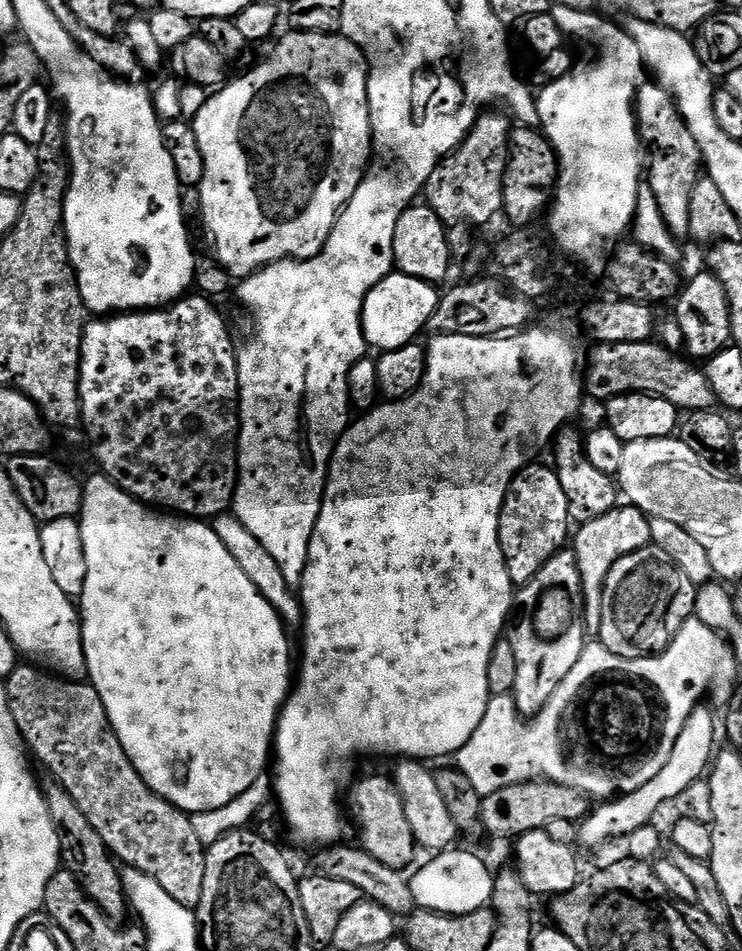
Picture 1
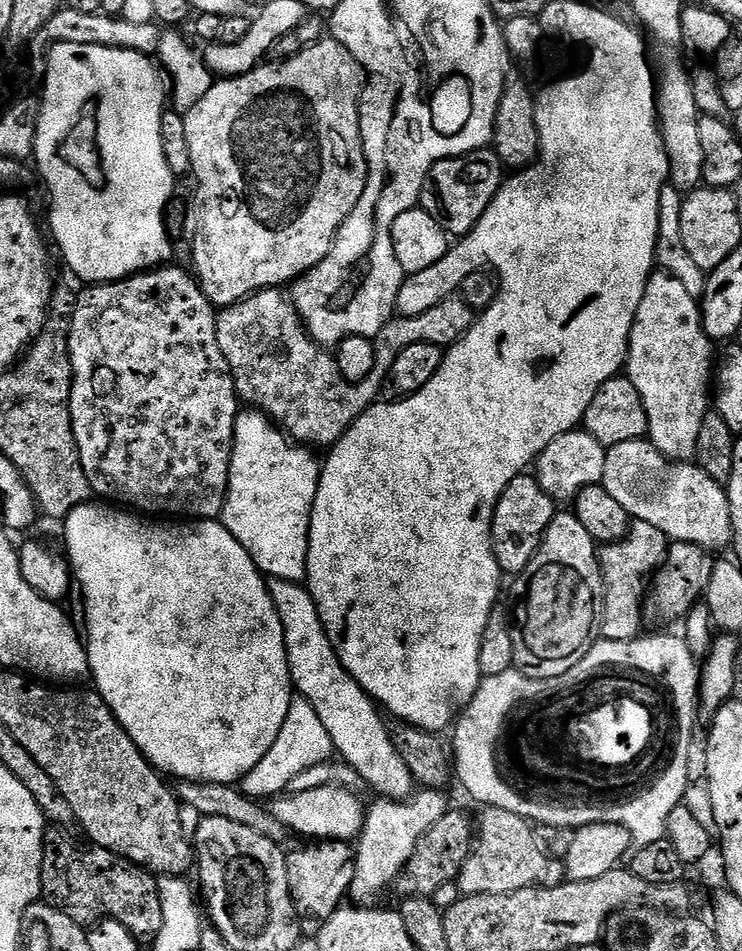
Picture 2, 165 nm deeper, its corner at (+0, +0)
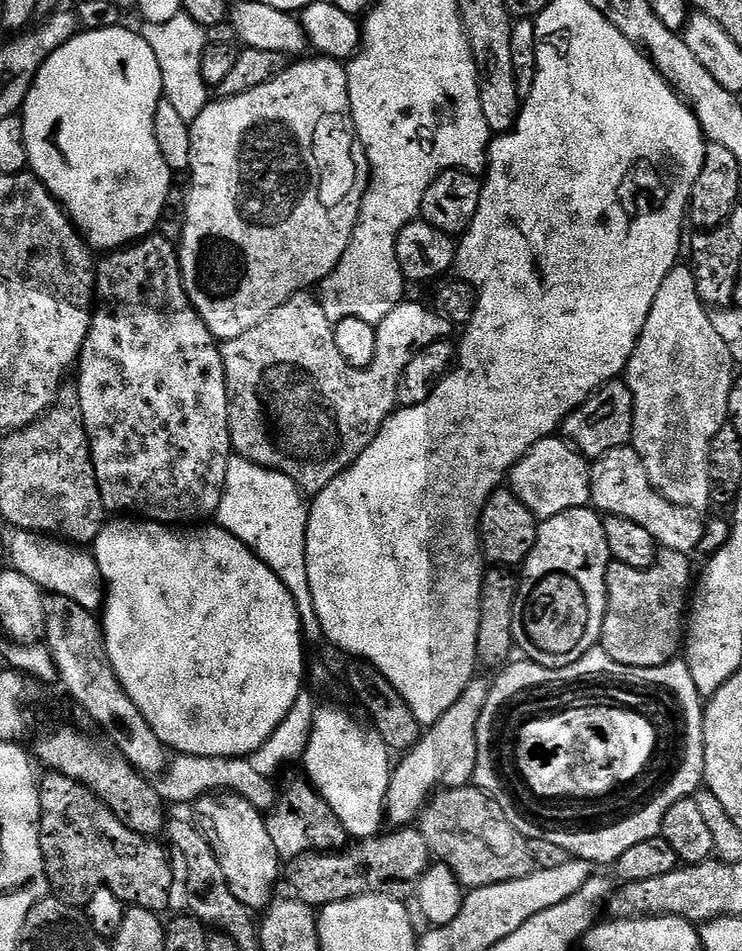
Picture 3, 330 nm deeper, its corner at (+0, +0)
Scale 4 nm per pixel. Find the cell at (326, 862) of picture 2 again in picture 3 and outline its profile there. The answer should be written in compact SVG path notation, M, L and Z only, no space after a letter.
M308 782L292 784L279 793L272 811L267 813L268 833L278 854L291 862L306 852L334 852L349 843L348 832L343 828L334 810Z

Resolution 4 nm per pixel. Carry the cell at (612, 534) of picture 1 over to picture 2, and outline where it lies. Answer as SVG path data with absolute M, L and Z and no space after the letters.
M633 520L626 535L613 544L605 544L599 549L600 573L604 579L604 598L598 612L598 632L605 640L634 640L641 635L644 620L640 617L640 603L646 600L646 585L650 578L665 565L669 554L670 541L658 526L650 526L650 522Z

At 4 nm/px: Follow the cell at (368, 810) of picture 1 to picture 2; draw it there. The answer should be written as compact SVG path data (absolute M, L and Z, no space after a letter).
M336 783L318 786L316 789L301 793L281 794L271 801L270 811L289 833L297 832L300 836L309 836L312 842L321 840L343 840L352 842L364 829L366 804L356 797L350 788L340 787Z

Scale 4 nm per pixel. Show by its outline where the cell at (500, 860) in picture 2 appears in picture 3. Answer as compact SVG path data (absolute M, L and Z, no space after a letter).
M465 786L435 793L421 812L418 827L433 857L449 867L465 889L514 882L534 870L530 840L510 822L502 806L479 788Z

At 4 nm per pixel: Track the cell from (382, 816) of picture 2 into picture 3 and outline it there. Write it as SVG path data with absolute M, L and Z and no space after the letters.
M473 678L466 686L466 690L462 690L462 694L458 694L458 702L454 702L454 706L450 706L450 710L446 710L446 714L442 714L442 718L438 718L438 722L430 725L415 746L399 757L400 765L397 763L392 769L389 793L386 794L384 804L384 814L389 825L391 823L392 826L415 825L433 794L450 788L462 788L473 783L475 764L478 758L479 715L482 714L482 710L487 704L490 685L487 679L485 681L480 679Z

